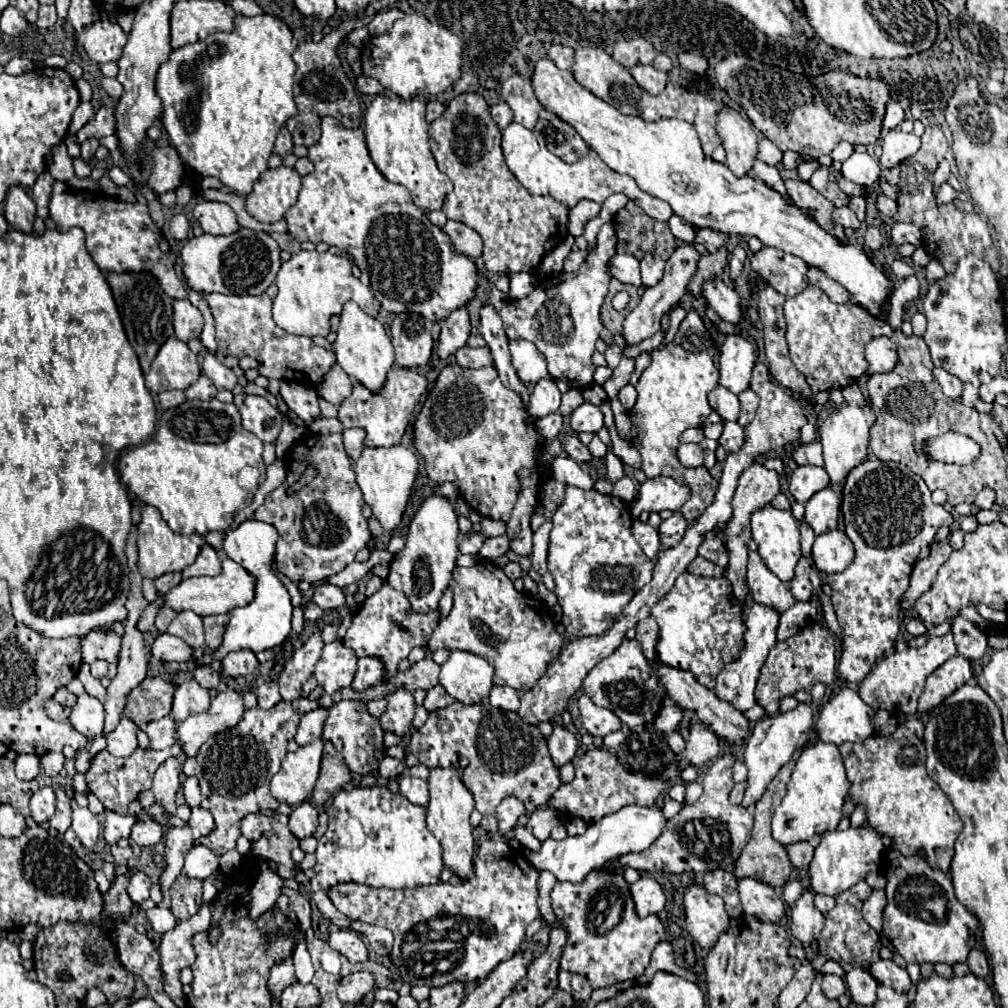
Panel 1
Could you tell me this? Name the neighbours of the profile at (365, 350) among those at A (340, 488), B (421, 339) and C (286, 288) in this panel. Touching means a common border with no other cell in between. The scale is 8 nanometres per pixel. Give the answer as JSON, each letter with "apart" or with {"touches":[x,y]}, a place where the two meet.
{"A":"apart","B":{"touches":[393,348]},"C":{"touches":[359,306]}}

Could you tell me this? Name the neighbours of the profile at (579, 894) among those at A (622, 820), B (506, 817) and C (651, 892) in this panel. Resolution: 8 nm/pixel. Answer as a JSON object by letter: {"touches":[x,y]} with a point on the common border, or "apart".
{"A":{"touches":[584,878]},"B":"apart","C":{"touches":[634,905]}}

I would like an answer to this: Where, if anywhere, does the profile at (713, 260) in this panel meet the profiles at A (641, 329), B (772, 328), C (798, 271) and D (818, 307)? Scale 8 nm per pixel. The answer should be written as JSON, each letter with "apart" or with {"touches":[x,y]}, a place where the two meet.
{"A":{"touches":[692,276]},"B":"apart","C":"apart","D":"apart"}

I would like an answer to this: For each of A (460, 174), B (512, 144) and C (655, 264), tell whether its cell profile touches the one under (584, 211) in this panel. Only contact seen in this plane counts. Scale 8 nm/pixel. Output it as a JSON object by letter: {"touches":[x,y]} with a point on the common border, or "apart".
{"A":{"touches":[567,222]},"B":{"touches":[586,199]},"C":"apart"}

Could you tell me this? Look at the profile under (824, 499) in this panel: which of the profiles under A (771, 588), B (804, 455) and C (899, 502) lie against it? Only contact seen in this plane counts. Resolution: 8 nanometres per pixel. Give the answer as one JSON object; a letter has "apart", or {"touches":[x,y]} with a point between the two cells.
{"A":"apart","B":"apart","C":{"touches":[841,503]}}

